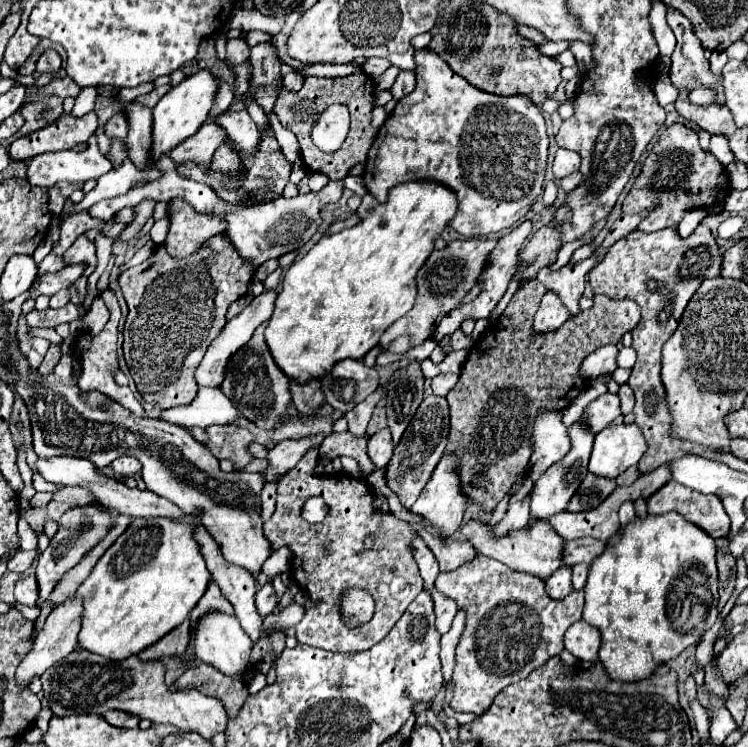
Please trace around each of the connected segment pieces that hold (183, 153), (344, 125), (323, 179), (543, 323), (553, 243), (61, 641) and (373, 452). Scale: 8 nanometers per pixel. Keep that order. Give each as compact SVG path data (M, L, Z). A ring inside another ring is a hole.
M207 121L199 127L199 131L169 151L169 157L177 163L195 163L195 165L209 165L215 149L227 139L225 129L221 125Z
M331 105L313 127L313 143L323 152L337 151L349 133L349 111L343 105Z
M309 172L307 177L309 179L308 185L311 192L320 191L330 181L326 174L320 172Z
M545 293L541 299L541 305L535 313L535 331L555 331L569 319L569 311L561 305L561 299L553 293Z
M553 223L543 225L537 233L533 233L527 241L527 245L519 251L519 265L513 275L513 279L523 281L533 279L543 267L555 261L559 249L559 233L555 231Z
M73 593L67 597L67 601L63 601L61 605L55 605L45 621L43 631L37 635L31 653L21 661L19 669L17 669L17 681L19 685L29 685L31 679L35 675L41 675L45 669L49 669L49 665L65 659L75 647L77 647L77 635L81 629L81 613L83 613L83 597Z
M379 429L375 435L369 437L369 457L375 463L375 467L383 467L389 463L393 455L393 443L391 443L391 431Z

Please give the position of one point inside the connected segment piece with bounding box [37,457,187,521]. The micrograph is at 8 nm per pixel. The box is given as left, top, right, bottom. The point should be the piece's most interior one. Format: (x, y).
(114, 495)

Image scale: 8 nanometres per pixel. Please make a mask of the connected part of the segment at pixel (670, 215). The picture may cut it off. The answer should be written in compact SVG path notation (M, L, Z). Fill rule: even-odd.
M673 123L659 135L657 143L649 151L641 173L623 199L621 215L649 211L639 223L641 231L659 231L665 227L677 229L687 211L711 209L715 201L719 205L725 203L729 189L729 175L725 167L709 151L701 149L697 133L683 123Z

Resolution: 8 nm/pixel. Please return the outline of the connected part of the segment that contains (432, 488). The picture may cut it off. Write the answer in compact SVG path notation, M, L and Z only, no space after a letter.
M447 453L439 465L435 467L429 483L423 487L419 499L415 501L415 505L411 507L413 513L419 513L423 515L425 519L429 519L433 525L437 525L437 531L439 535L445 539L449 535L453 535L459 525L463 523L463 515L465 515L465 509L469 509L473 505L473 501L463 493L463 487L461 487L461 477L459 477L459 455L457 453Z

